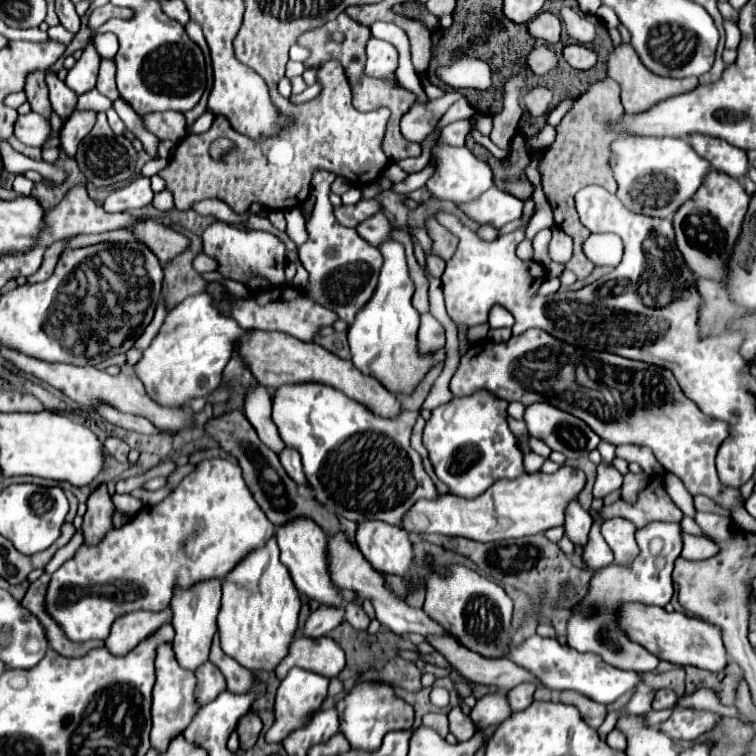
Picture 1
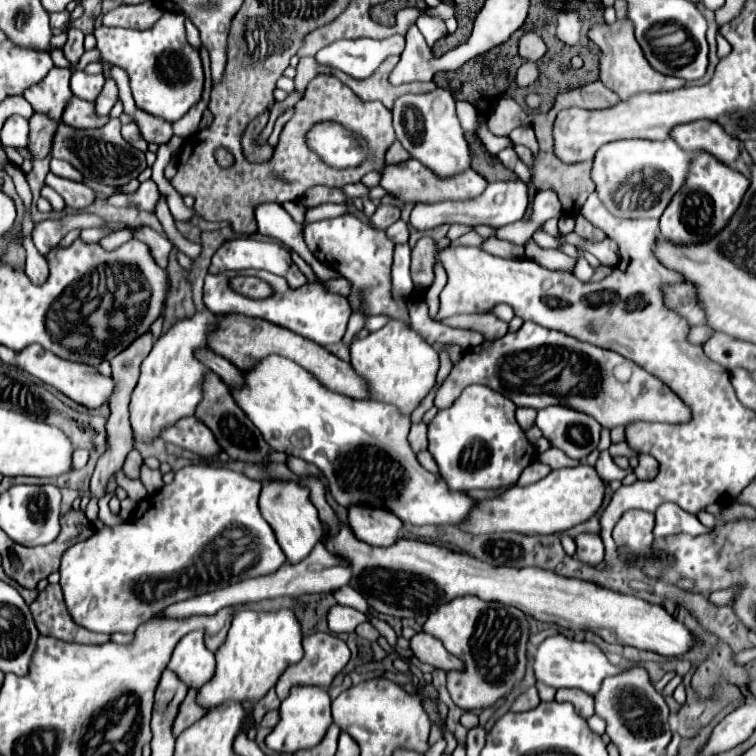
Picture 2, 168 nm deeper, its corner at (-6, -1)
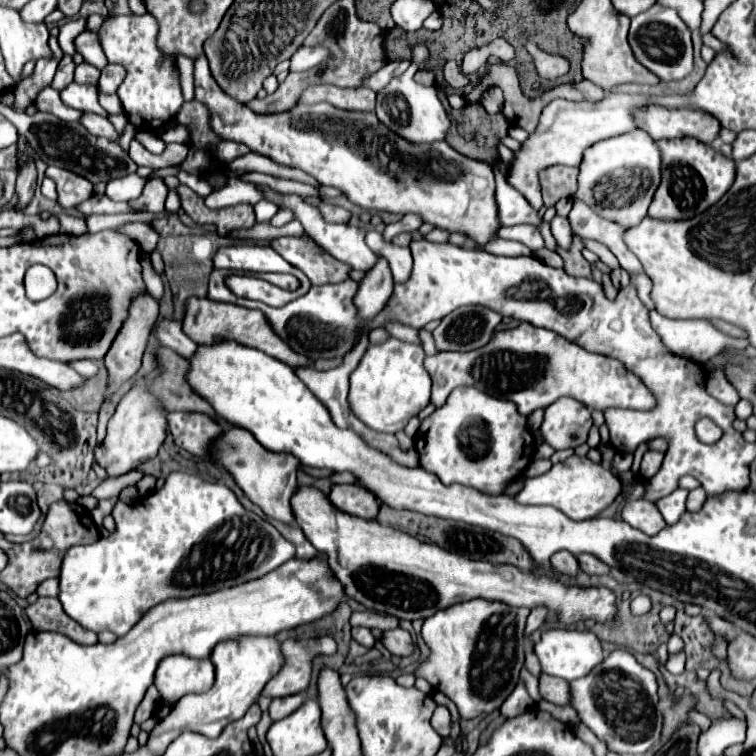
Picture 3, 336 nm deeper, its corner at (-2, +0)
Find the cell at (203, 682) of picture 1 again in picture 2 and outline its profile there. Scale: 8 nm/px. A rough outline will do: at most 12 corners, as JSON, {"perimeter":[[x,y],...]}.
{"perimeter":[[189,689],[173,721],[177,737],[189,725],[203,717],[195,703],[197,689]]}

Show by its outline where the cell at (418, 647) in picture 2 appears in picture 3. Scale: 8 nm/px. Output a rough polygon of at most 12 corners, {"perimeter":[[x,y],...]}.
{"perimeter":[[403,628],[385,632],[383,644],[395,656],[411,656],[413,638]]}

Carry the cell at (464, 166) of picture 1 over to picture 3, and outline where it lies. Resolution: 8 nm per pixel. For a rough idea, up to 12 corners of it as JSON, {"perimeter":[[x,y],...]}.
{"perimeter":[[405,74],[377,92],[377,118],[411,144],[445,140],[437,90]]}

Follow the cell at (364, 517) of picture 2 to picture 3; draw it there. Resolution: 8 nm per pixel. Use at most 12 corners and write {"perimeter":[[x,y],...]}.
{"perimeter":[[355,484],[333,486],[329,500],[343,512],[377,520],[379,500]]}

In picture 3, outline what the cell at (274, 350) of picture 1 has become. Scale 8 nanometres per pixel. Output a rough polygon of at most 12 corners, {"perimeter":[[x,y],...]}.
{"perimeter":[[209,298],[187,302],[183,332],[199,346],[235,340],[291,368],[291,350],[259,310]]}

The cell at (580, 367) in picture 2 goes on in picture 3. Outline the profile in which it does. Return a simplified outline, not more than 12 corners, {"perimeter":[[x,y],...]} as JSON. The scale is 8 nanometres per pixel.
{"perimeter":[[527,322],[427,356],[431,404],[473,386],[529,416],[563,396],[647,412],[619,360]]}

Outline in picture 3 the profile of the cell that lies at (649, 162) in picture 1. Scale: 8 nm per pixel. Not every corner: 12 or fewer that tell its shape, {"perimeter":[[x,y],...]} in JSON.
{"perimeter":[[645,130],[589,146],[575,198],[631,228],[661,182]]}

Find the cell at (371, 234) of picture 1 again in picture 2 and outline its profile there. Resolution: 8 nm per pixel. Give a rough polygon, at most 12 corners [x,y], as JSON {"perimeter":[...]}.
{"perimeter":[[401,219],[385,231],[395,245],[407,243],[407,225]]}

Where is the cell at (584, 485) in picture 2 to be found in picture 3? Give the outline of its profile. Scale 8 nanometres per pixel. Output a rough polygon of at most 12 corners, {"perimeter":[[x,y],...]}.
{"perimeter":[[571,456],[525,478],[519,504],[589,520],[621,492],[601,464]]}

